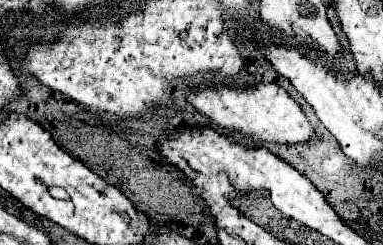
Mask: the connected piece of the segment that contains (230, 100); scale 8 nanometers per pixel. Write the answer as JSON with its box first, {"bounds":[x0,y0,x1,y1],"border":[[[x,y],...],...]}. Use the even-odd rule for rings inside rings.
{"bounds":[188,83,312,145],"border":[[[260,83],[250,89],[206,89],[198,93],[188,93],[188,101],[216,125],[232,131],[236,129],[252,145],[298,145],[308,143],[312,137],[312,125],[304,115],[302,107],[286,93],[284,87],[276,83]]]}

